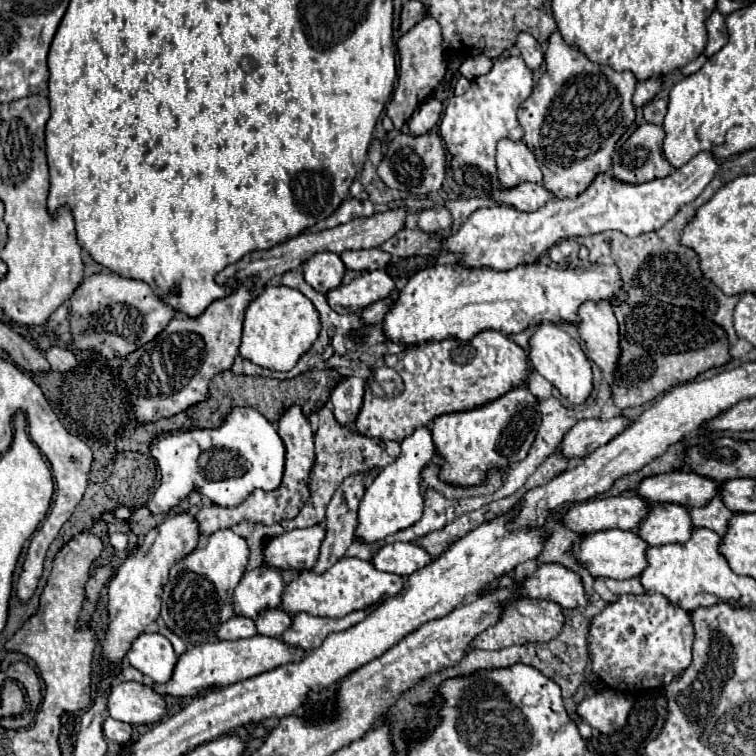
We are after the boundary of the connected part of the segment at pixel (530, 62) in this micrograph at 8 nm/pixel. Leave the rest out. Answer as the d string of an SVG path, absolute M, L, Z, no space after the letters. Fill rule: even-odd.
M526 32L518 34L516 46L520 48L522 58L524 58L524 62L526 62L526 66L528 66L530 70L538 70L538 68L542 66L542 62L544 62L542 48L540 48L540 44L538 44L530 34L526 34Z

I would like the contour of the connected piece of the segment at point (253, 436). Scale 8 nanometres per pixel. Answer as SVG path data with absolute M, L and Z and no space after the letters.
M254 408L230 410L220 428L168 434L150 446L150 454L162 474L160 486L148 504L154 514L168 512L194 488L218 506L236 506L256 488L276 490L284 472L284 444L276 428Z

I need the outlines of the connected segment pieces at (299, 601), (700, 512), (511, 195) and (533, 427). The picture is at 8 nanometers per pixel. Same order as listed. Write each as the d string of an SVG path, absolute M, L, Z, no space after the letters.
M340 558L330 570L314 574L314 570L302 570L298 576L284 588L280 610L288 614L314 614L326 618L342 618L354 610L366 610L386 598L392 598L402 590L402 576L376 570L370 562L358 558Z
M714 496L706 506L690 508L688 514L690 514L694 528L708 528L708 530L714 530L718 536L722 536L726 532L728 520L732 518L734 512L730 512L722 504L722 500L718 496Z
M522 182L514 188L496 188L496 190L490 190L488 196L494 202L508 204L514 210L522 210L522 212L538 210L552 198L552 194L542 184L534 184L534 182Z
M526 384L512 388L504 396L478 408L438 416L432 424L432 440L440 456L446 460L440 472L442 480L460 486L480 484L490 468L506 468L524 460L534 442L538 426L538 398L528 390Z

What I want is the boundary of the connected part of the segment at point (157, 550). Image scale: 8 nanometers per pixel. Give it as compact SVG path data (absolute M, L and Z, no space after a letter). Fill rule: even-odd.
M190 512L174 514L166 518L162 524L152 528L142 542L138 542L138 550L128 556L112 576L108 584L108 614L110 626L104 640L104 662L110 666L118 664L132 640L160 616L160 596L168 578L168 570L180 558L190 554L200 540L200 526Z

